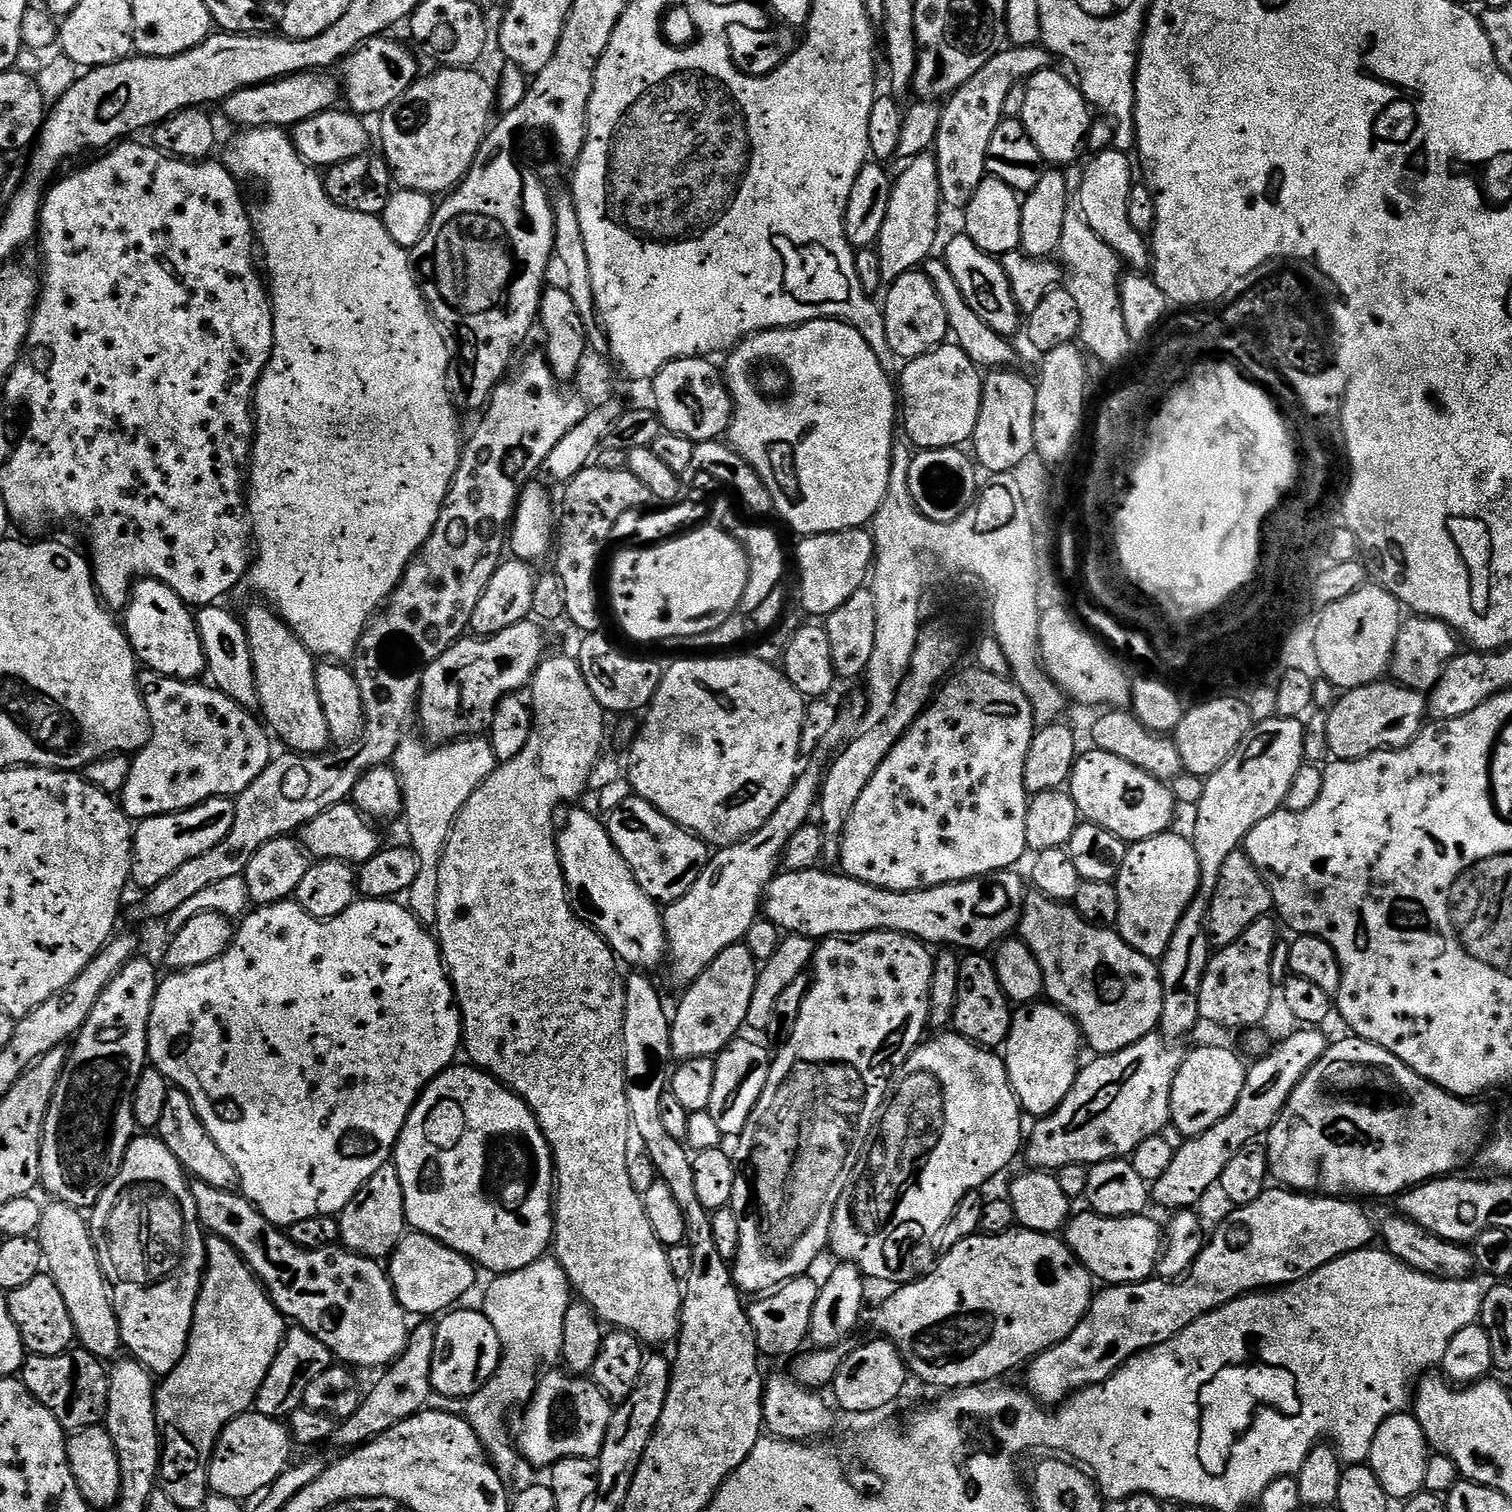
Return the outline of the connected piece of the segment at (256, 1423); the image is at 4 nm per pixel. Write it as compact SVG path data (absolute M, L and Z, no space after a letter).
M255 1410L244 1412L222 1430L208 1464L208 1487L217 1496L239 1502L259 1497L288 1467L293 1459L292 1448L294 1441L277 1417L264 1416Z

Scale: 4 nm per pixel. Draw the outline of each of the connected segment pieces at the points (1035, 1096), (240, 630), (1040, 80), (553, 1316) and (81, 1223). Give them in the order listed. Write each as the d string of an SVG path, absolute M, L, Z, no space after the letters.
M1051 1002L1021 1007L1013 1015L1008 1039L1002 1045L1002 1055L1012 1089L1027 1115L1029 1112L1032 1118L1049 1116L1070 1094L1076 1073L1082 1067L1080 1044L1082 1048L1080 1025Z
M209 606L195 613L196 629L200 632L200 641L204 647L204 662L207 675L212 675L211 683L230 698L234 698L249 710L260 707L258 682L254 662L250 658L250 642L244 629L244 621L239 615L227 612L224 606Z
M1056 71L1039 72L1028 77L1026 106L1022 119L1034 146L1038 146L1040 159L1052 166L1067 166L1081 159L1080 147L1088 136L1093 113L1079 87Z
M552 1254L530 1262L530 1266L522 1266L522 1270L497 1275L493 1280L496 1281L484 1292L482 1311L490 1326L498 1330L500 1365L474 1396L467 1397L462 1412L491 1463L505 1470L518 1461L513 1433L508 1433L508 1415L516 1407L527 1405L546 1366L561 1359L562 1325L566 1323L566 1310L574 1302L574 1289L568 1283L566 1270Z
M48 1202L43 1210L38 1239L44 1251L44 1263L54 1282L58 1282L62 1298L66 1298L79 1343L95 1356L115 1357L115 1352L122 1348L120 1327L112 1305L110 1281L92 1241L89 1221L81 1209L73 1208L71 1204Z

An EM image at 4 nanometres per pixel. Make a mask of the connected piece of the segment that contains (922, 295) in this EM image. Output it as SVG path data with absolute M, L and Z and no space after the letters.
M913 270L902 274L902 278L891 281L883 293L882 311L886 322L886 338L892 347L892 353L901 361L907 362L922 354L932 352L949 339L948 319L934 290L932 279L922 270Z

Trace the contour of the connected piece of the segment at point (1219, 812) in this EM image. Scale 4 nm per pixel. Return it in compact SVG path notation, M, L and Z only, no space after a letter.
M1296 718L1259 721L1225 764L1204 780L1202 798L1194 807L1196 821L1190 831L1192 845L1198 854L1198 890L1190 906L1186 906L1178 926L1174 926L1170 946L1166 946L1158 961L1162 982L1162 1018L1158 1032L1169 1042L1180 1042L1183 1036L1191 1037L1195 1023L1200 1019L1198 994L1202 994L1202 978L1214 951L1212 937L1208 934L1208 915L1214 902L1214 890L1218 890L1218 878L1222 878L1222 866L1230 854L1238 851L1246 834L1250 834L1262 818L1270 818L1270 814L1284 808L1294 774L1298 774L1306 762L1303 754L1306 729L1300 723Z

